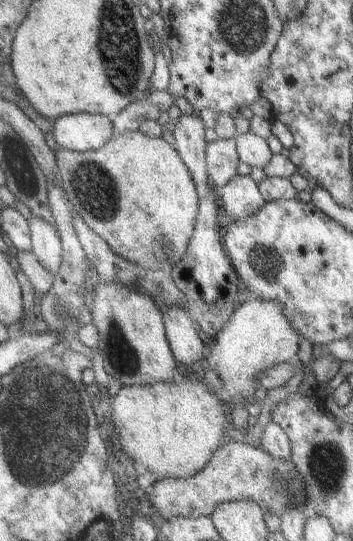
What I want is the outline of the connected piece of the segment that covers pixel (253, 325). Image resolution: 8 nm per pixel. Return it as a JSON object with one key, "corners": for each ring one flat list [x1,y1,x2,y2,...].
{"corners":[[247,296,214,339,209,341,205,364,222,380,222,395,226,403,241,403,246,407,247,396,254,396,260,389,258,376,277,363,290,361,297,355,300,341,301,337,292,329,290,320,282,314,279,302]]}

